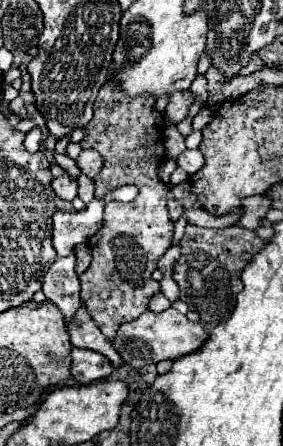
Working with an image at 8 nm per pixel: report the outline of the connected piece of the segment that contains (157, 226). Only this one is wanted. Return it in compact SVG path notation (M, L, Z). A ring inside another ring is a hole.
M108 80L100 88L100 92L98 92L98 98L94 102L94 118L84 128L86 130L86 138L80 144L82 148L98 150L102 154L102 158L106 160L102 172L94 178L96 196L104 196L108 192L108 188L114 188L114 178L122 178L124 184L134 184L134 186L140 188L138 198L128 202L128 204L124 204L124 202L108 202L106 204L104 224L88 240L88 244L92 248L92 264L80 276L80 282L82 282L82 302L84 302L86 310L88 310L88 314L92 316L92 320L96 322L96 326L104 332L104 336L108 340L114 340L116 330L124 322L132 322L140 314L144 314L144 310L148 306L148 300L156 292L160 292L160 282L152 280L152 272L158 268L160 256L164 256L164 252L172 246L174 222L170 220L168 210L166 210L168 188L158 178L158 166L166 158L166 152L164 152L164 146L162 146L164 138L162 138L162 134L158 130L158 126L162 122L162 114L158 114L154 110L154 102L156 102L156 98L152 98L150 94L146 94L142 98L128 98L118 88L118 84L112 84L112 80Z

